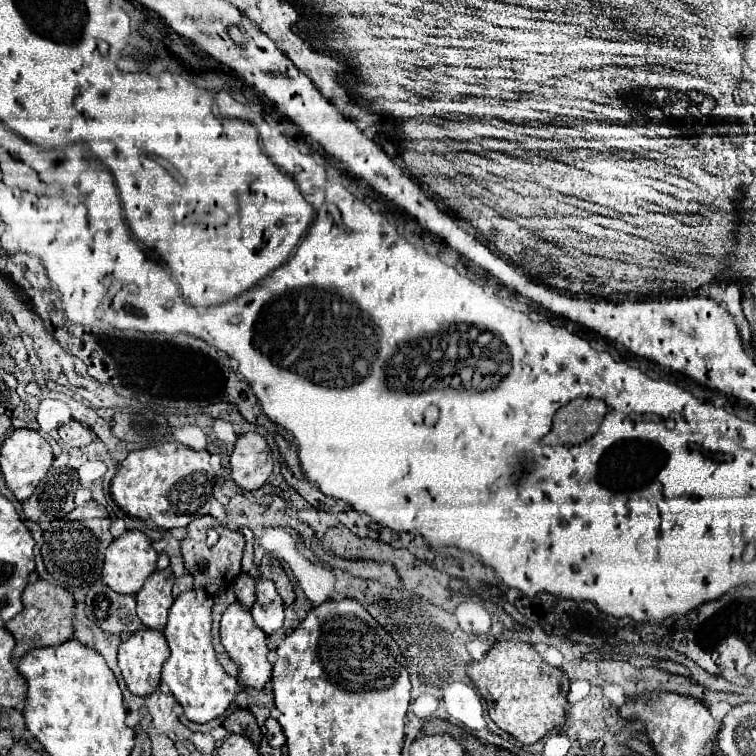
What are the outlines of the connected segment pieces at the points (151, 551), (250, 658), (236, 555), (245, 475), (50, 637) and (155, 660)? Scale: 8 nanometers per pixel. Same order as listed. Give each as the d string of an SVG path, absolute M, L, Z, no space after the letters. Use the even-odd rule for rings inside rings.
M127 530L105 552L103 582L119 594L135 594L155 570L155 562L157 552L151 540L141 530Z
M233 602L225 612L223 612L223 618L221 618L221 642L229 654L229 658L237 664L239 668L239 684L243 688L255 688L255 690L263 690L269 680L271 680L271 662L267 658L269 654L269 648L265 644L265 634L261 632L261 628L257 628L253 624L253 618L249 616L249 610L241 608L239 602Z
M199 516L197 520L193 520L187 526L187 530L189 530L189 534L181 542L181 552L183 552L183 560L185 560L187 570L195 580L195 590L205 590L211 596L227 590L233 584L233 580L241 574L241 556L243 556L243 548L245 548L243 534L221 526L211 516ZM209 528L215 528L219 534L219 542L215 546L205 544Z
M261 434L239 436L231 454L231 476L245 490L259 490L273 472L273 454Z
M45 580L27 584L23 592L23 612L19 612L5 628L15 636L17 646L13 650L13 660L23 658L27 652L41 646L57 646L73 636L73 594L61 586L53 586Z
M141 628L141 630L133 632L119 646L119 668L121 668L127 688L137 696L151 694L161 682L161 666L163 666L165 658L169 658L169 646L167 646L167 640L161 630Z

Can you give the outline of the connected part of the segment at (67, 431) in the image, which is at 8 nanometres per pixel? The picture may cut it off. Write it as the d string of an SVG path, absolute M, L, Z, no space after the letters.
M69 420L65 426L59 428L59 438L63 444L67 446L75 446L75 448L83 448L87 444L93 442L91 438L91 428L83 426L77 420Z

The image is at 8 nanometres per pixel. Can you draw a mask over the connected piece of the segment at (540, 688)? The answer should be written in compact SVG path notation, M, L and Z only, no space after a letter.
M495 642L483 660L467 664L467 676L489 706L491 720L523 744L539 742L549 730L565 726L569 678L563 670L547 666L525 642Z

